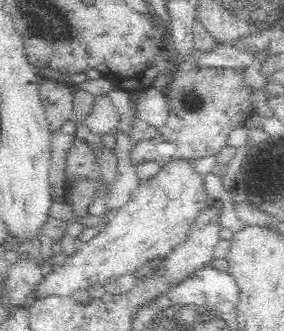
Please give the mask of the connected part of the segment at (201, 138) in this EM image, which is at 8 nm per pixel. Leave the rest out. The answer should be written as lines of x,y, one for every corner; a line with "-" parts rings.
181,67
163,88
168,105
168,118
158,127
163,142
174,146
172,156
152,156
158,164
171,160
199,159
216,156
228,146
228,135
256,114
252,105
254,88
244,80
244,68

